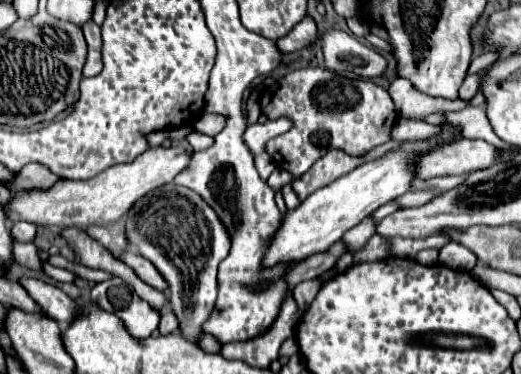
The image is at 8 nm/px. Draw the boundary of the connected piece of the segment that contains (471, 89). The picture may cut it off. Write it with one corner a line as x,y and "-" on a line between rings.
483,68
481,72
477,72
477,74
473,74
473,76
467,76
465,78
465,82
461,84
461,88
459,88
459,98
463,98
463,100
469,100
469,98
473,98
475,94
477,94
477,90
479,90
479,86
481,86
481,80
483,80
483,76
487,74
487,70

